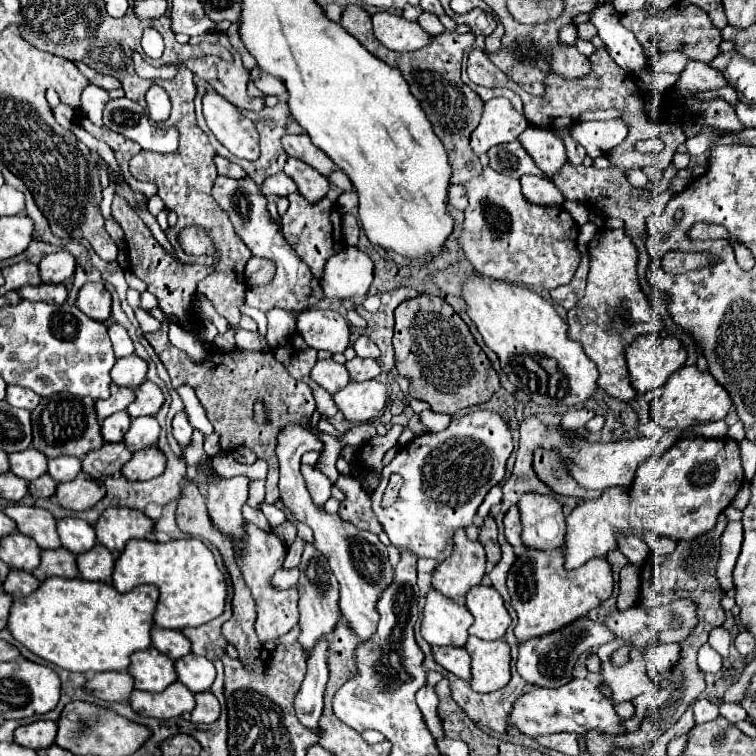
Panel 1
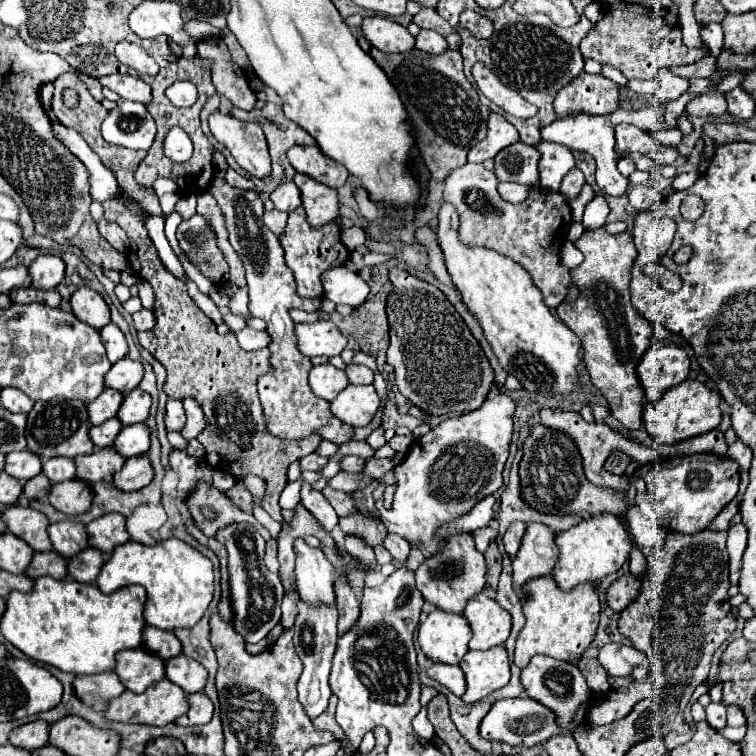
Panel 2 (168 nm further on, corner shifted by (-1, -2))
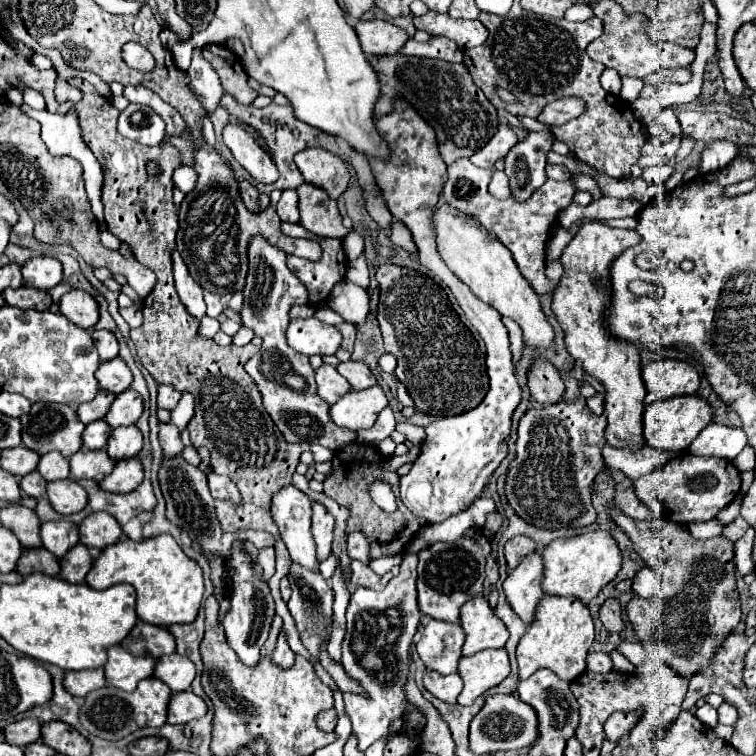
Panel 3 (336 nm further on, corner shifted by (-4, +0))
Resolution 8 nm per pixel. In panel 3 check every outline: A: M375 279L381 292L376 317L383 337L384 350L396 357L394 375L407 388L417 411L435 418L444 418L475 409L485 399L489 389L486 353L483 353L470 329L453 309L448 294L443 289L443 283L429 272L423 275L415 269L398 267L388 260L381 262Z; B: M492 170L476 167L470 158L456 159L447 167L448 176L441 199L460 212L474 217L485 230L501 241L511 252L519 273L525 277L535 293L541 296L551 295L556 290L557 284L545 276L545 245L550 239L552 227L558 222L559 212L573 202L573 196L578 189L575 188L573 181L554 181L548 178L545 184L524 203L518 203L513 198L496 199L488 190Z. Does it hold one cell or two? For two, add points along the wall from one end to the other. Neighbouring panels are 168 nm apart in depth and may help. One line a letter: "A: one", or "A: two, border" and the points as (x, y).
A: one
B: one

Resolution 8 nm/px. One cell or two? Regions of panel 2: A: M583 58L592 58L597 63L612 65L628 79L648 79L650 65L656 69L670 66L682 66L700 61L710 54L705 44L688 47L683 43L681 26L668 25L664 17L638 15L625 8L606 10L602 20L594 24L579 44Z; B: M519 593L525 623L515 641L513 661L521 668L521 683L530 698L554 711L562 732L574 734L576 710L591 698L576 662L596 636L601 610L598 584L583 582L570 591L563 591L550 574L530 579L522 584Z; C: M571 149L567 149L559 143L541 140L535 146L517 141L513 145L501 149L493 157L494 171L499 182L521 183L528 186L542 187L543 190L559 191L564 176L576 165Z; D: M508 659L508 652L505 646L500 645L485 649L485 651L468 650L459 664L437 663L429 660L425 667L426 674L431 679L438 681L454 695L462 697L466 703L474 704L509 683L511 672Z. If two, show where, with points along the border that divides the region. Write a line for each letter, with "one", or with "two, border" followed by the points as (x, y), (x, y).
A: one
B: two, border (575, 663), (539, 653), (521, 668)
C: two, border (535, 146), (539, 157), (538, 184)
D: two, border (459, 664), (458, 666), (463, 673), (466, 684), (462, 696)

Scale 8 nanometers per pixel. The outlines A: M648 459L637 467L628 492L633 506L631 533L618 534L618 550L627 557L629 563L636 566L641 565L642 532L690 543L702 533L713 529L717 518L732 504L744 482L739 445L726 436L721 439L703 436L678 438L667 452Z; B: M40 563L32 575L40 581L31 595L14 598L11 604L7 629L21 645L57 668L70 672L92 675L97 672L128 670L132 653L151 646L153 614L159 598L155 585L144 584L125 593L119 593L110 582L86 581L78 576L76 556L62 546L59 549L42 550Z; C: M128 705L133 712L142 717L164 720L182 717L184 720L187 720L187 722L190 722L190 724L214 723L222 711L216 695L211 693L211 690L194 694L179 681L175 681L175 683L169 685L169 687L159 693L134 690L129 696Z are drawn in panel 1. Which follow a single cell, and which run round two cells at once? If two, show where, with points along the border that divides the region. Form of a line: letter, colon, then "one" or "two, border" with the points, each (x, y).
A: one
B: two, border (77, 576), (67, 578), (53, 575), (40, 582)
C: two, border (195, 694), (195, 703), (192, 709), (180, 716)

